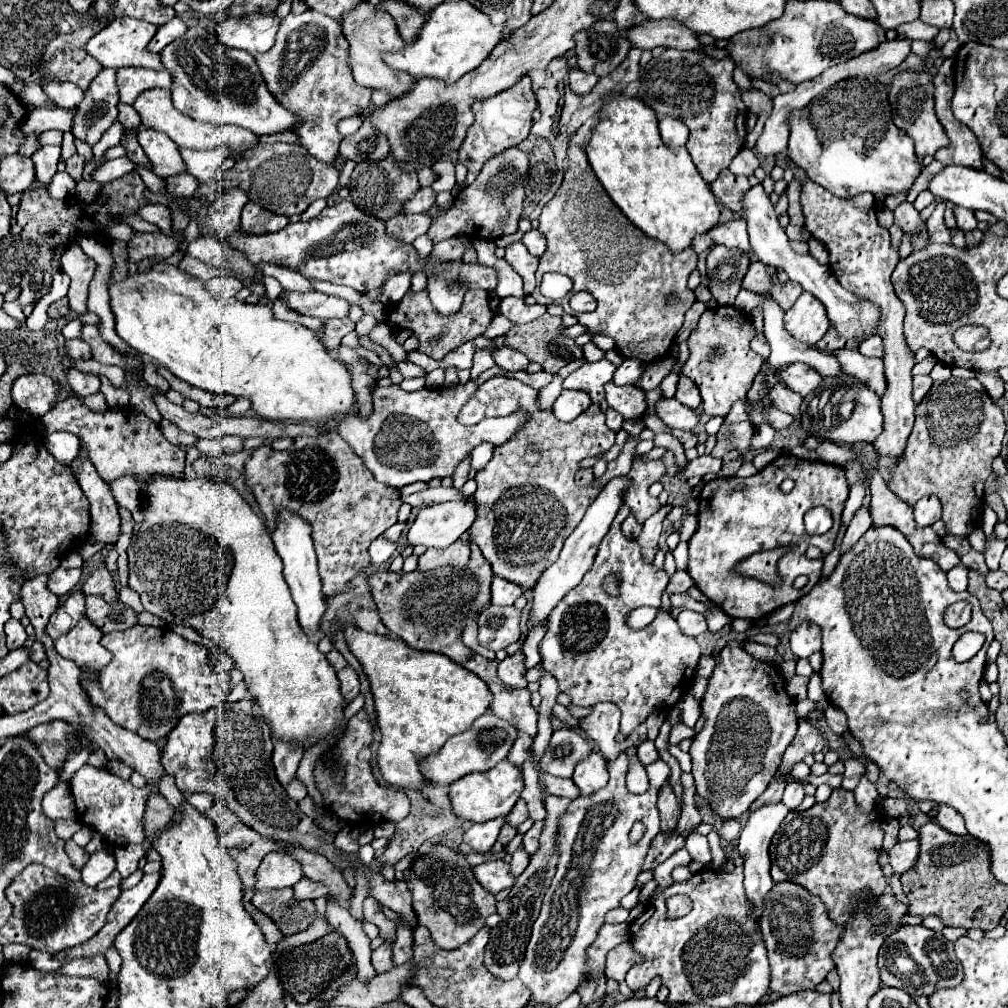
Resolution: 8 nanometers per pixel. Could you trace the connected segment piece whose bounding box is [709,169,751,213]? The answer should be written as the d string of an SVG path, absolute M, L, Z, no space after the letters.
M723 169L723 173L719 173L719 177L709 187L711 187L713 195L717 199L721 199L721 203L725 207L729 207L731 211L741 213L739 199L747 191L747 187L751 187L751 185L749 185L745 175L735 175L729 169Z

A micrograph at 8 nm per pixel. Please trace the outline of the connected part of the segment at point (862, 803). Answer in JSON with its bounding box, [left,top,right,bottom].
[855,773,881,811]

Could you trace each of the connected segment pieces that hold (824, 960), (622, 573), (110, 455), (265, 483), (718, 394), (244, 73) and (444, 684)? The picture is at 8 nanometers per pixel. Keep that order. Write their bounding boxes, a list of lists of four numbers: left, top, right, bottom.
[[759,881,841,995],[541,505,701,737],[41,397,185,487],[245,429,401,597],[681,305,763,417],[161,25,299,135],[345,625,493,791]]

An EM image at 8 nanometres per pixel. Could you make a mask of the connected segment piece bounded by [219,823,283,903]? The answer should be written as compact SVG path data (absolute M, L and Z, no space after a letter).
M237 823L225 837L220 837L220 844L229 851L229 855L239 865L239 877L245 887L243 901L249 903L255 895L255 871L263 857L271 851L281 851L283 847L273 839L267 839L243 823Z

